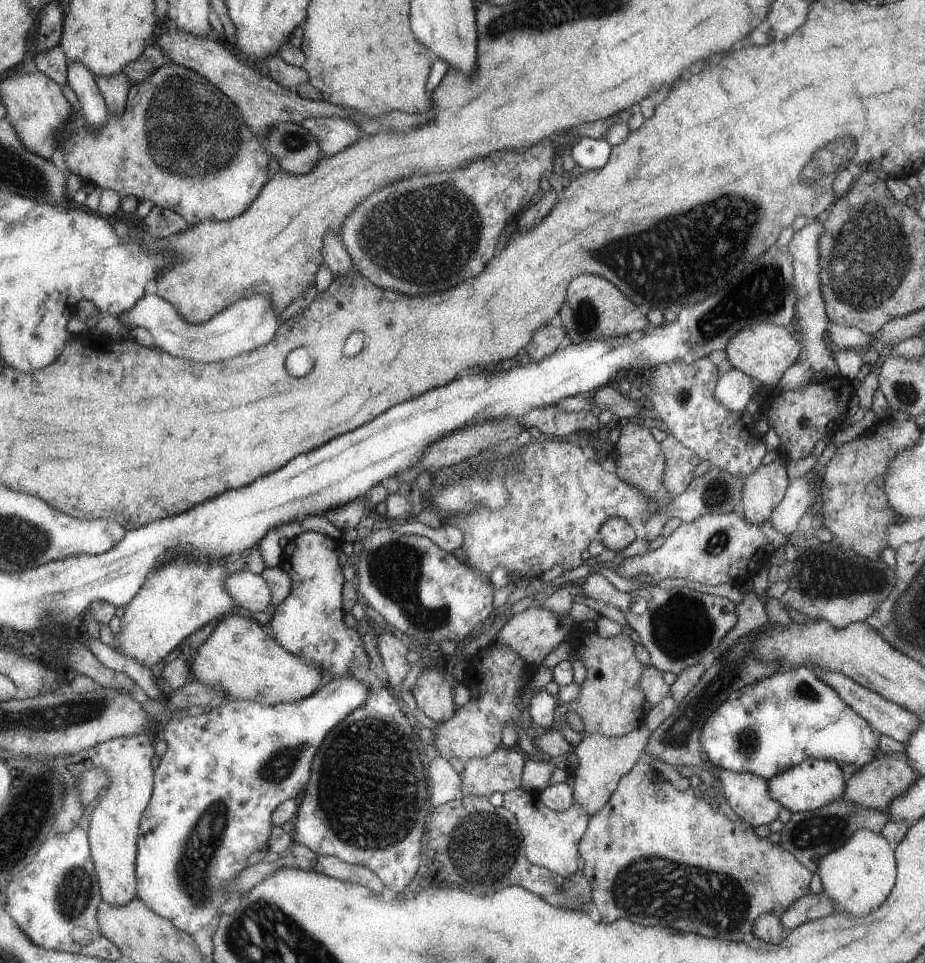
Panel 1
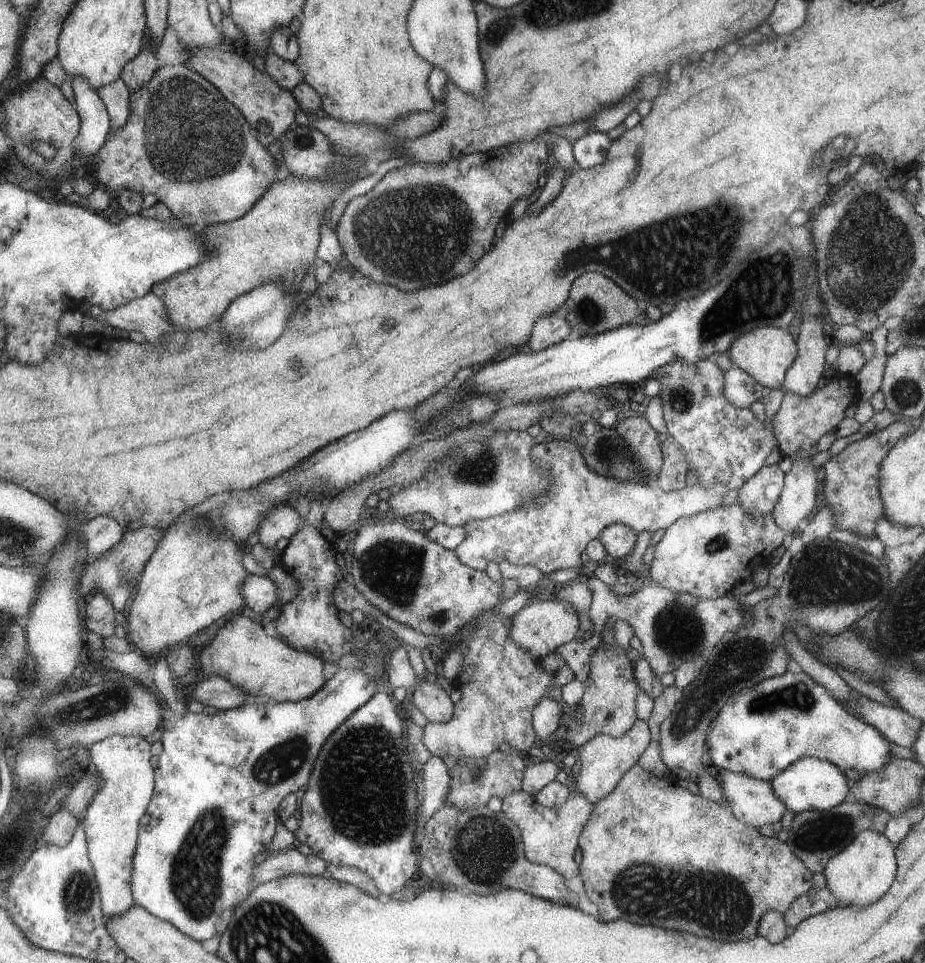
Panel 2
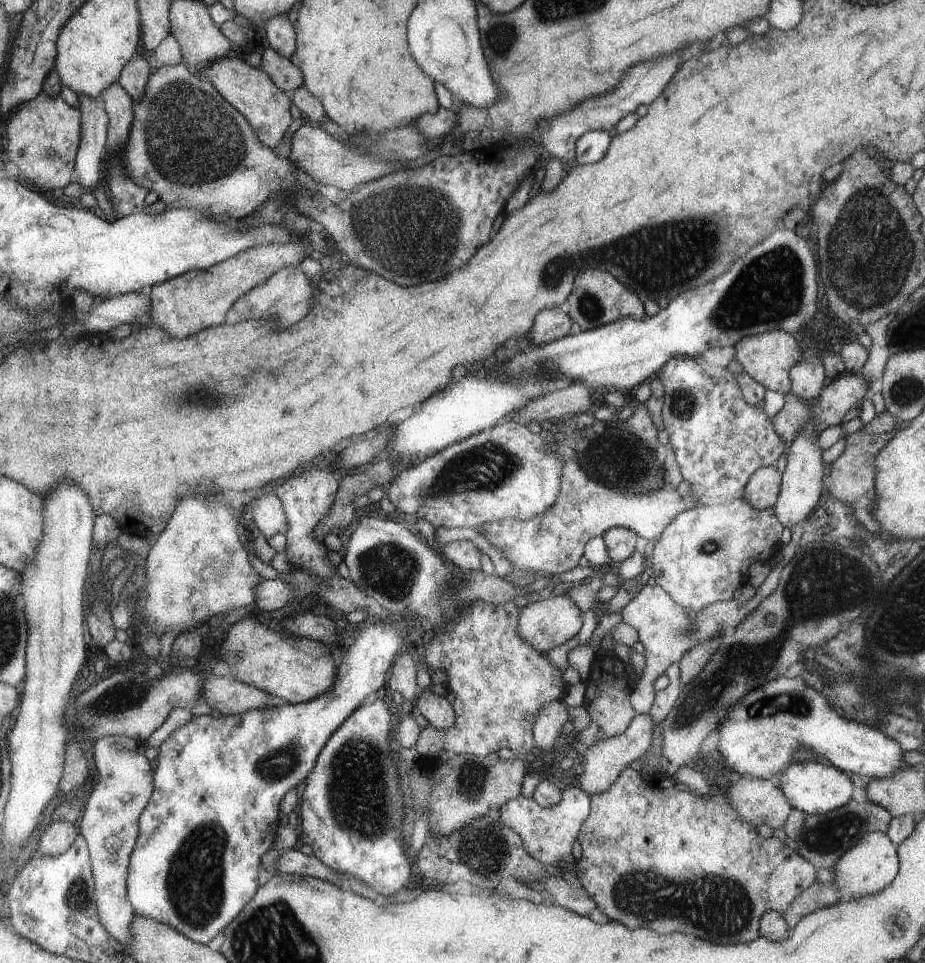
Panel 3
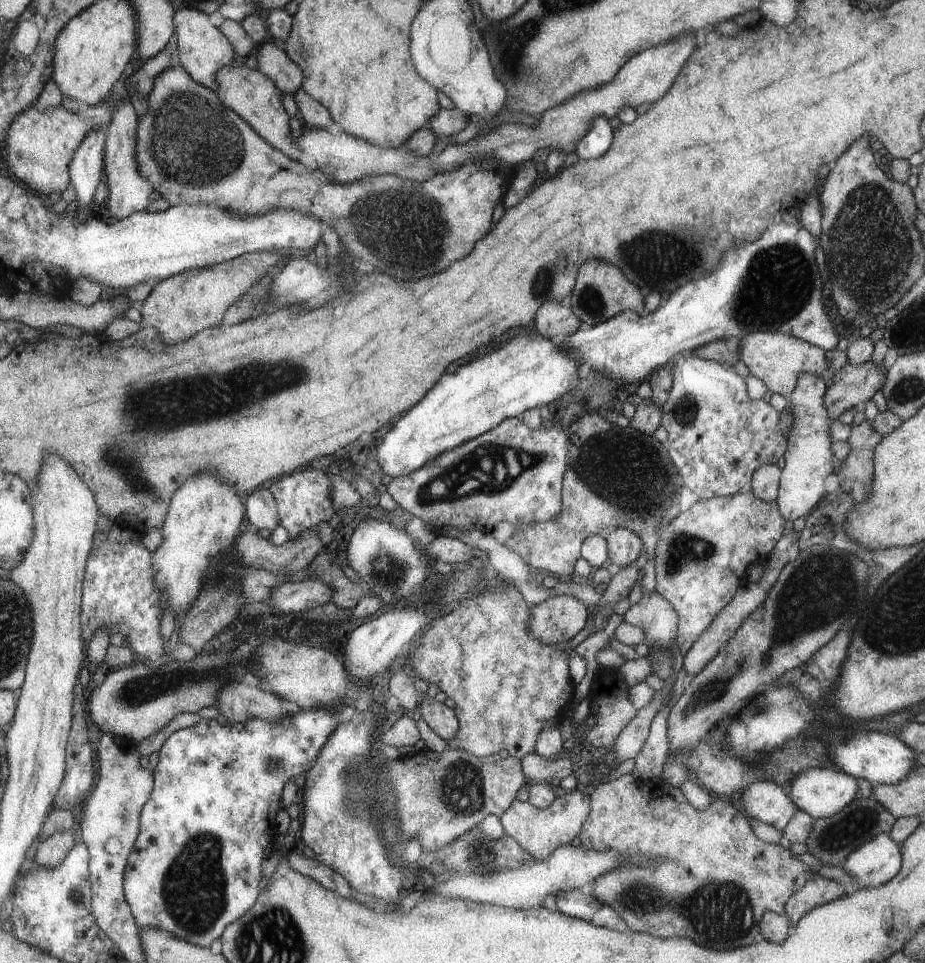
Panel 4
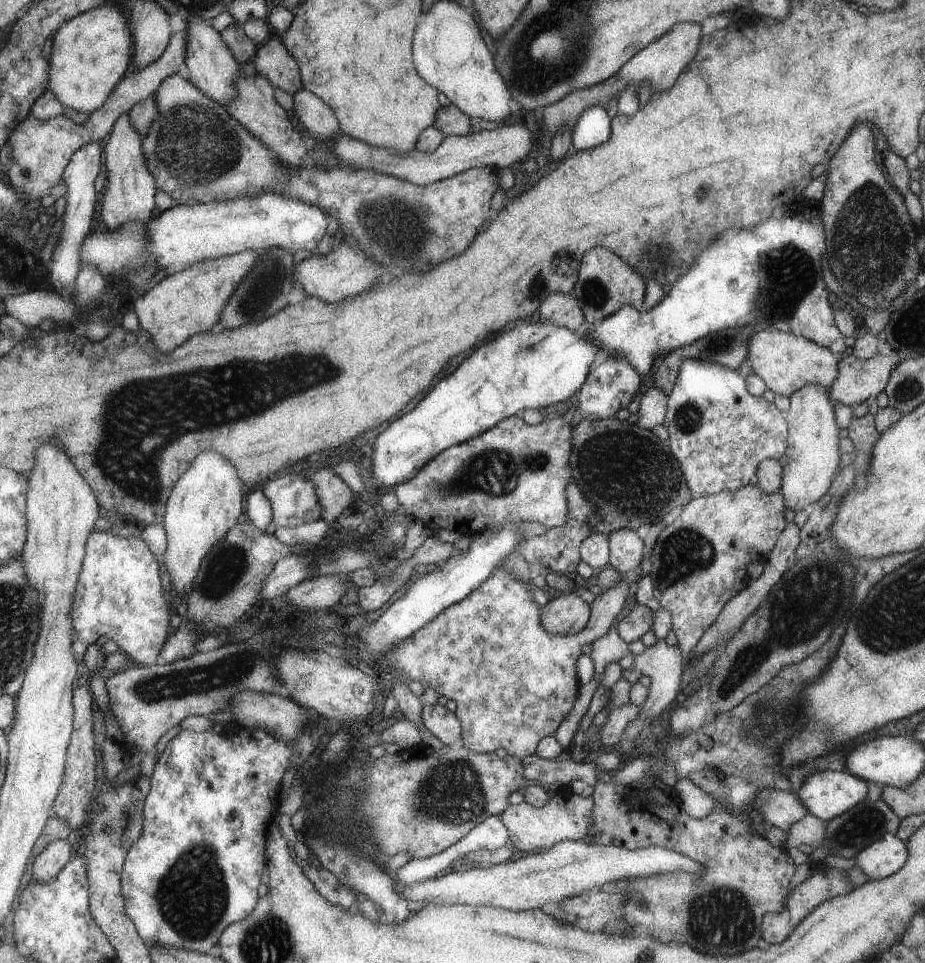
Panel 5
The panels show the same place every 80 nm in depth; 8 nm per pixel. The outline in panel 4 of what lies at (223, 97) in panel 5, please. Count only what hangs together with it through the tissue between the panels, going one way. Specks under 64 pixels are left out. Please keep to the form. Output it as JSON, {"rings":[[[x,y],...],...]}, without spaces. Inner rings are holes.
{"rings":[[[185,7],[174,10],[172,21],[175,26],[179,66],[184,67],[197,83],[211,89],[216,86],[214,72],[217,72],[219,67],[231,65],[234,50],[227,38],[209,22],[207,17],[208,14],[201,12],[198,8]]]}

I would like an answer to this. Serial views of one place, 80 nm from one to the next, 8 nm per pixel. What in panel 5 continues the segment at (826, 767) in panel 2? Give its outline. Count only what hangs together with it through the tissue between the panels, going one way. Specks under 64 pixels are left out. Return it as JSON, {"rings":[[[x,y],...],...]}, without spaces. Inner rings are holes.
{"rings":[[[823,770],[805,778],[805,782],[799,786],[795,796],[806,806],[809,814],[825,822],[839,816],[860,800],[865,799],[867,791],[865,779],[853,776],[849,772]]]}

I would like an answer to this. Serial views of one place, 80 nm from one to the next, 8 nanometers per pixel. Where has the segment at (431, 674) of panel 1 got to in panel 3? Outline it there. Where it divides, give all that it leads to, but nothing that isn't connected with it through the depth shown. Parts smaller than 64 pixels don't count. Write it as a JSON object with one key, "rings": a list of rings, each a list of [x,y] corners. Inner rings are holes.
{"rings":[[[428,688],[420,690],[413,700],[418,712],[433,728],[446,729],[455,722],[455,711],[445,695],[436,695]]]}

